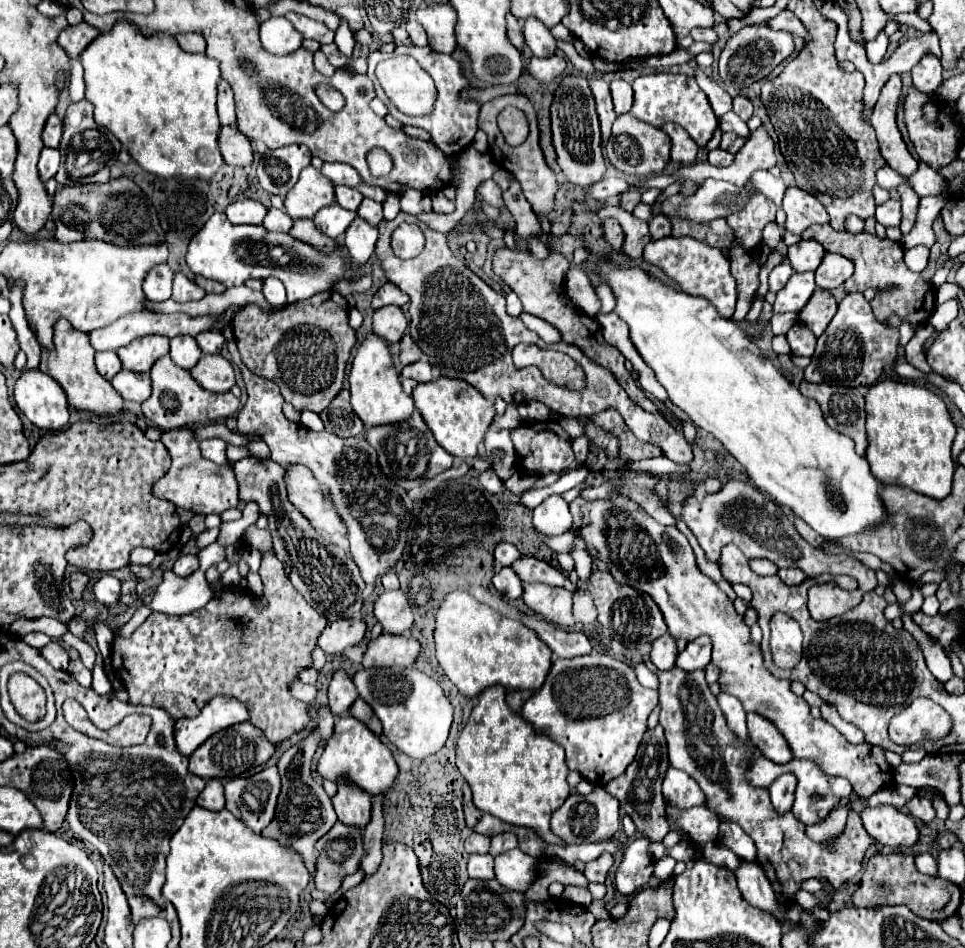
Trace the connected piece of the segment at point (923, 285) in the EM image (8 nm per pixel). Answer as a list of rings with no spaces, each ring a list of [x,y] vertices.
[[[828,223],[824,225],[812,225],[802,233],[802,239],[814,239],[818,241],[826,251],[832,253],[840,253],[844,257],[848,257],[854,265],[856,265],[856,273],[844,283],[846,293],[852,291],[864,291],[868,287],[886,287],[886,285],[896,285],[896,289],[886,291],[886,293],[878,293],[872,301],[872,309],[876,319],[880,321],[888,321],[888,317],[892,313],[896,313],[900,319],[908,319],[912,323],[912,327],[926,323],[934,311],[934,303],[936,303],[936,289],[926,283],[920,273],[914,273],[906,267],[904,263],[904,249],[900,243],[894,243],[890,239],[878,239],[876,235],[870,233],[838,233],[834,231]]]

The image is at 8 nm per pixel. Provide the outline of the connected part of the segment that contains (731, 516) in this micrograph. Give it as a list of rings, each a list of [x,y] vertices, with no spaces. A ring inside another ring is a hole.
[[[732,479],[718,493],[706,495],[704,501],[696,501],[694,497],[688,497],[682,507],[682,519],[686,521],[688,529],[696,535],[708,559],[712,561],[718,561],[720,549],[726,543],[734,543],[736,547],[742,549],[742,553],[748,559],[764,557],[774,561],[778,567],[798,567],[806,573],[806,577],[818,577],[822,573],[846,573],[854,577],[858,581],[858,589],[852,593],[842,593],[840,597],[834,597],[836,603],[810,603],[808,611],[816,621],[828,621],[832,617],[846,613],[848,609],[856,607],[862,601],[864,593],[872,591],[878,585],[874,571],[864,563],[848,555],[828,555],[822,549],[812,547],[806,539],[800,537],[800,533],[794,527],[794,521],[790,521],[784,509],[778,507],[774,501],[770,501],[764,493],[760,493],[750,483]]]

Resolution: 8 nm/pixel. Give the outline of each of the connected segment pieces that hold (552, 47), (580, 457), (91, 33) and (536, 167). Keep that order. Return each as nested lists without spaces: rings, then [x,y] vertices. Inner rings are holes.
[[[532,17],[530,21],[522,21],[522,29],[524,29],[526,45],[530,47],[532,55],[536,55],[536,57],[556,55],[556,39],[548,27],[544,27],[540,21],[536,21]]]
[[[582,435],[578,439],[572,441],[572,449],[574,449],[574,455],[576,455],[576,463],[584,463],[586,461],[586,451],[588,451],[588,437]]]
[[[78,23],[74,27],[66,27],[60,37],[58,43],[70,53],[72,59],[78,59],[82,55],[82,51],[90,45],[92,39],[96,39],[100,35],[100,31],[88,23]]]
[[[508,93],[508,95],[500,95],[500,97],[496,97],[496,99],[488,101],[488,103],[484,103],[484,105],[480,107],[478,127],[488,135],[488,145],[490,145],[490,151],[492,151],[494,161],[496,161],[498,165],[506,167],[506,169],[520,181],[522,191],[524,191],[526,199],[530,201],[532,209],[534,209],[536,213],[548,215],[550,209],[552,209],[552,205],[554,205],[554,193],[558,191],[558,185],[556,185],[556,177],[554,177],[552,169],[548,167],[548,163],[546,163],[546,159],[544,159],[542,149],[540,149],[540,129],[538,129],[536,111],[534,111],[534,105],[530,103],[530,99],[528,99],[526,95],[512,95],[512,93]],[[508,105],[514,105],[514,107],[518,107],[520,111],[524,111],[524,113],[528,115],[528,121],[530,121],[530,135],[528,135],[528,139],[526,139],[522,145],[518,145],[518,147],[508,145],[508,143],[504,141],[502,131],[500,131],[498,125],[496,125],[498,113],[500,113],[504,107],[508,107]]]

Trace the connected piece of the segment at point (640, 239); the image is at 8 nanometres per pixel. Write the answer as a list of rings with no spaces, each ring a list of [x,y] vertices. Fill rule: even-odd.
[[[612,205],[601,206],[596,214],[600,219],[616,217],[624,229],[624,235],[626,235],[624,247],[622,247],[624,253],[628,253],[630,257],[642,257],[646,243],[650,243],[650,231],[648,231],[646,221],[638,221],[632,213],[620,209],[620,207],[612,207]]]

